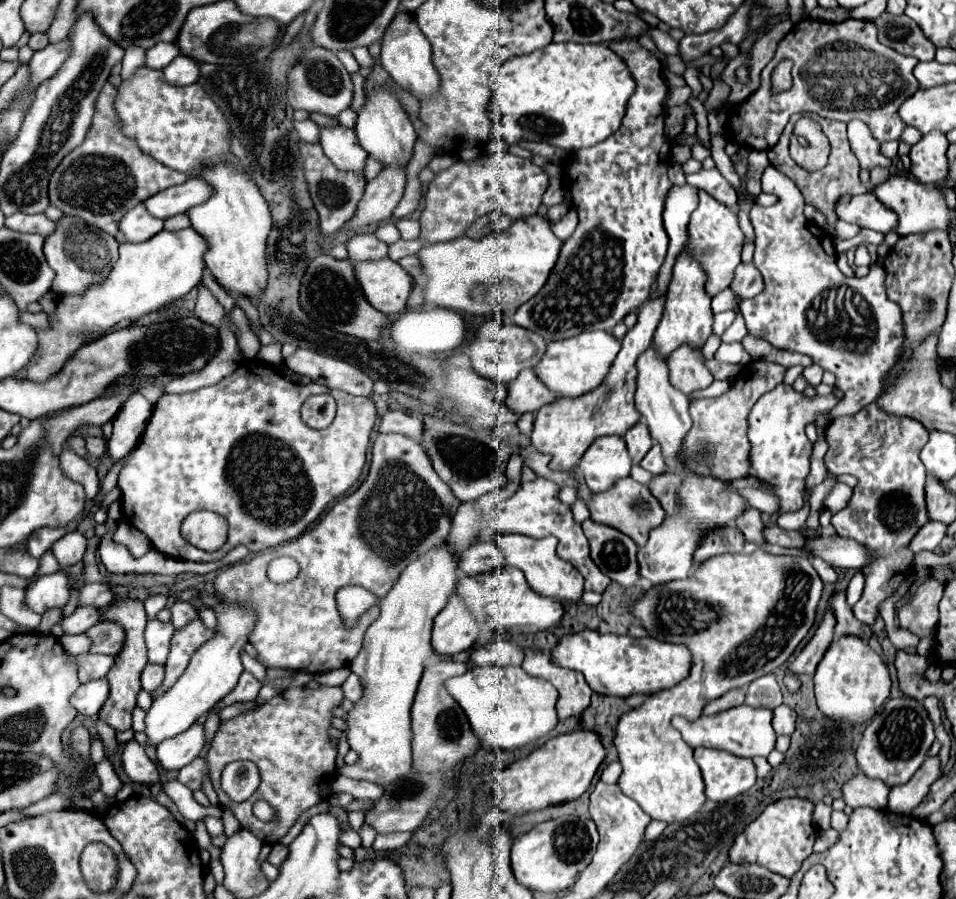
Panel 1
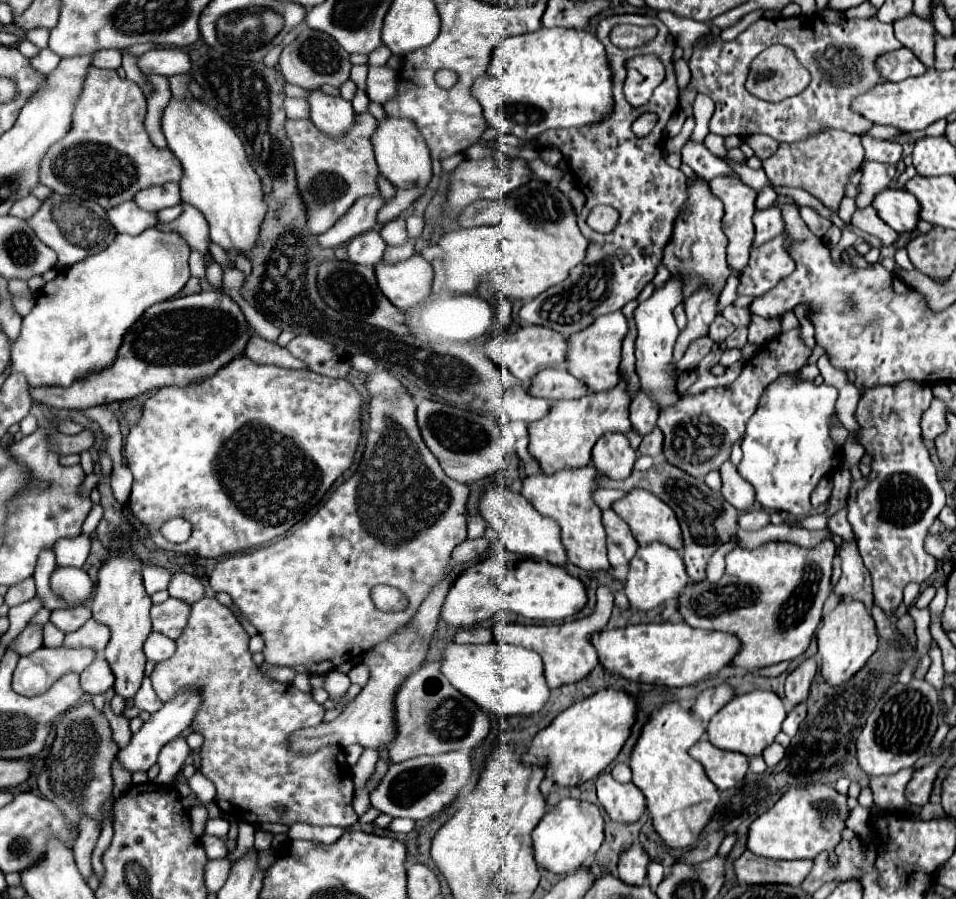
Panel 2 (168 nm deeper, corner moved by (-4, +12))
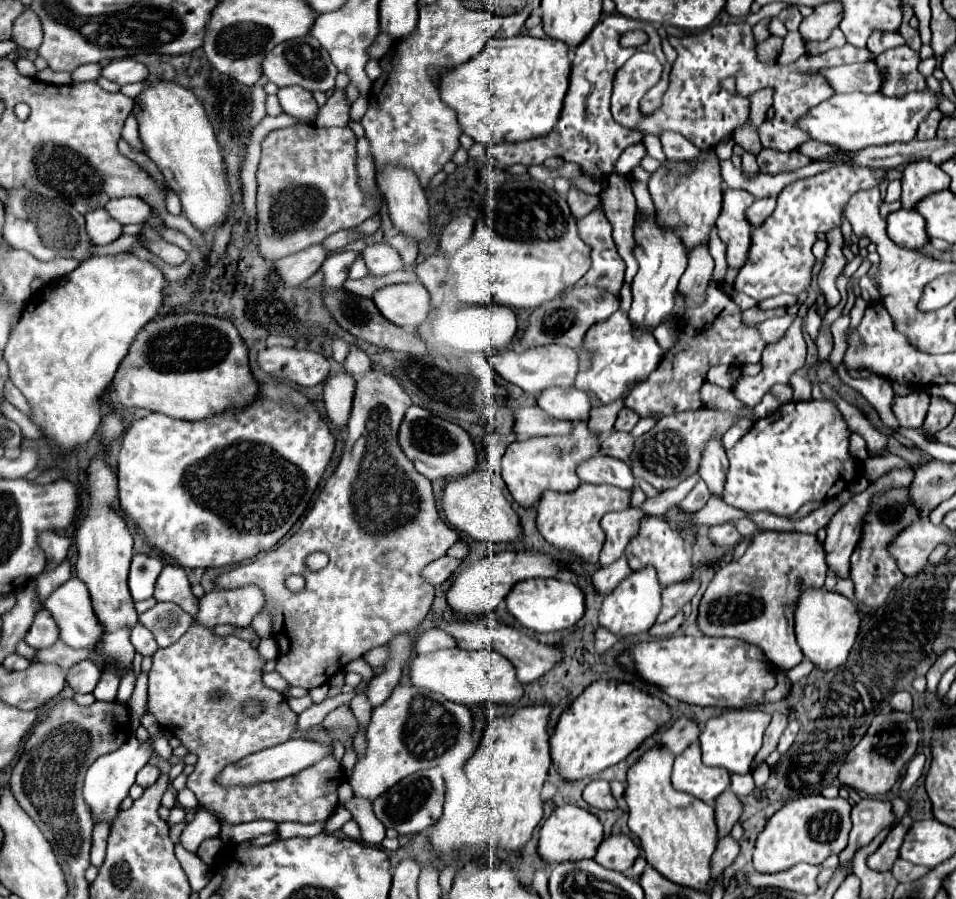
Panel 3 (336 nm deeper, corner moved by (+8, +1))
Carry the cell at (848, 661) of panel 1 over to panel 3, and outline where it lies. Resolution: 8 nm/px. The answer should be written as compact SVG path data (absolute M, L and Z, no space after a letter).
M806 588L794 604L794 632L804 656L818 668L832 670L848 658L848 652L856 640L860 628L860 616L856 604L838 592L824 588Z

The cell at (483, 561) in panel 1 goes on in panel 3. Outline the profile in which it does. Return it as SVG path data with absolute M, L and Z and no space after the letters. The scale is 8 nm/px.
M442 556L436 562L430 562L422 570L422 578L432 586L440 586L444 580L448 580L452 576L452 572L458 568L458 564L460 564L460 560L450 558L450 556Z

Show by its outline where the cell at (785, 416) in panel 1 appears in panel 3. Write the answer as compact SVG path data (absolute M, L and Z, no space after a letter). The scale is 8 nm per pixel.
M788 402L752 424L748 434L728 450L730 470L722 500L744 512L772 510L796 514L808 502L836 498L858 476L858 460L848 450L850 428L830 402Z

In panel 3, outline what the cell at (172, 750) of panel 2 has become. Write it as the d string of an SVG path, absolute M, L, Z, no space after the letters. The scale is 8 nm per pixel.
M144 766L136 776L136 784L142 786L142 788L148 788L148 786L152 786L156 782L158 776L160 776L160 770L156 766Z

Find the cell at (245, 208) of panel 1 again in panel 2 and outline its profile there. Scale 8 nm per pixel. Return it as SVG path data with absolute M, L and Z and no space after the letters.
M168 103L162 115L162 129L170 151L184 167L182 201L196 207L210 225L210 239L230 255L250 255L268 211L262 183L248 163L238 135L206 103Z

